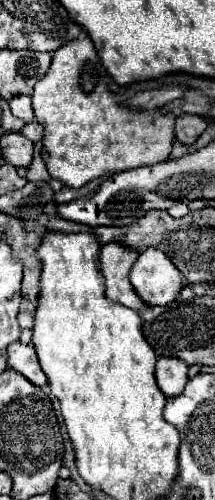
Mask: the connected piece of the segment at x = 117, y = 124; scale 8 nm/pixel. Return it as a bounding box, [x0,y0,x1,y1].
[32,36,176,188]

